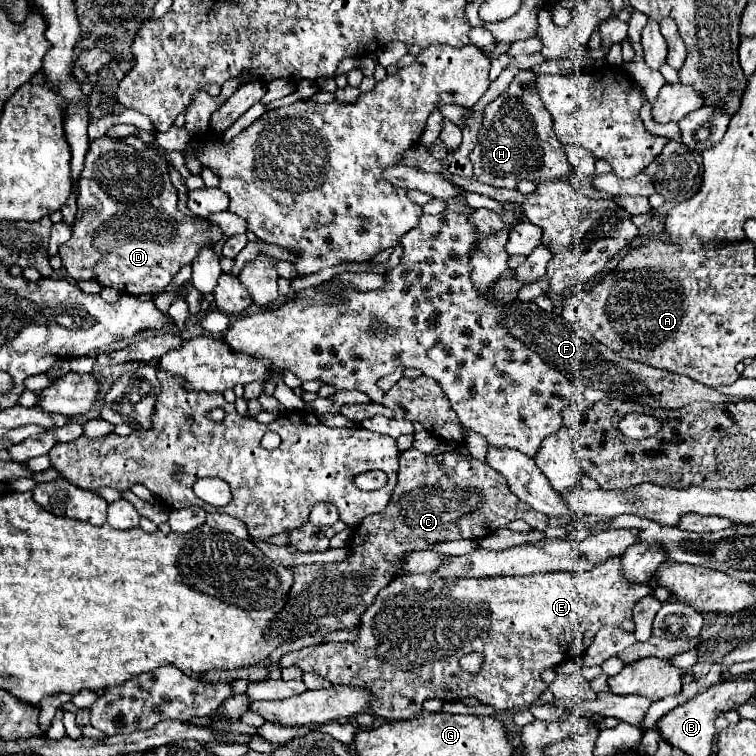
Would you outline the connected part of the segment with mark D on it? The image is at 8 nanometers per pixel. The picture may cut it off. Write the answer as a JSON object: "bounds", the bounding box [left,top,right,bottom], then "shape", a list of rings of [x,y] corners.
{"bounds":[59,136,223,296],"shape":[[[101,136],[87,150],[85,168],[77,182],[77,216],[73,236],[59,248],[63,266],[73,280],[95,280],[101,286],[115,288],[119,294],[139,296],[145,292],[161,292],[173,282],[175,274],[193,262],[199,250],[223,238],[219,226],[205,218],[193,218],[177,210],[177,190],[169,180],[169,172],[151,172],[151,150],[139,152],[121,140]]]}

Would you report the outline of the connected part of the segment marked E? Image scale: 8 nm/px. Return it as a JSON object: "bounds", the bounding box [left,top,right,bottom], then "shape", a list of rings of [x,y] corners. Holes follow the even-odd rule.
{"bounds":[281,558,655,720],"shape":[[[609,558],[607,562],[595,566],[589,572],[547,572],[547,574],[531,574],[531,576],[489,576],[489,578],[441,578],[435,572],[427,572],[427,574],[401,574],[397,578],[391,580],[391,584],[381,590],[381,594],[377,594],[375,604],[371,604],[365,614],[361,616],[361,626],[359,626],[359,638],[349,644],[319,644],[319,646],[311,646],[311,648],[301,648],[297,652],[289,652],[281,658],[281,668],[287,666],[299,666],[303,672],[315,672],[327,680],[331,680],[331,684],[345,684],[345,686],[359,686],[359,688],[369,688],[373,690],[373,714],[383,716],[387,720],[407,720],[413,716],[419,716],[423,712],[423,702],[429,698],[439,698],[445,702],[459,702],[467,696],[475,696],[481,704],[489,704],[497,710],[511,710],[511,708],[523,708],[523,706],[531,706],[533,702],[539,700],[539,694],[543,694],[547,690],[547,684],[541,680],[541,672],[547,668],[555,668],[565,660],[577,660],[579,656],[585,654],[585,650],[589,648],[589,644],[593,642],[595,634],[599,632],[601,626],[611,624],[611,626],[619,626],[623,620],[631,620],[631,612],[637,600],[641,600],[643,596],[651,594],[655,588],[655,578],[651,578],[651,582],[643,582],[643,584],[635,584],[631,580],[627,580],[623,576],[621,570],[621,558]],[[469,652],[481,652],[485,656],[483,662],[483,670],[475,676],[463,672],[459,668],[459,660],[461,656],[469,654]]]}

